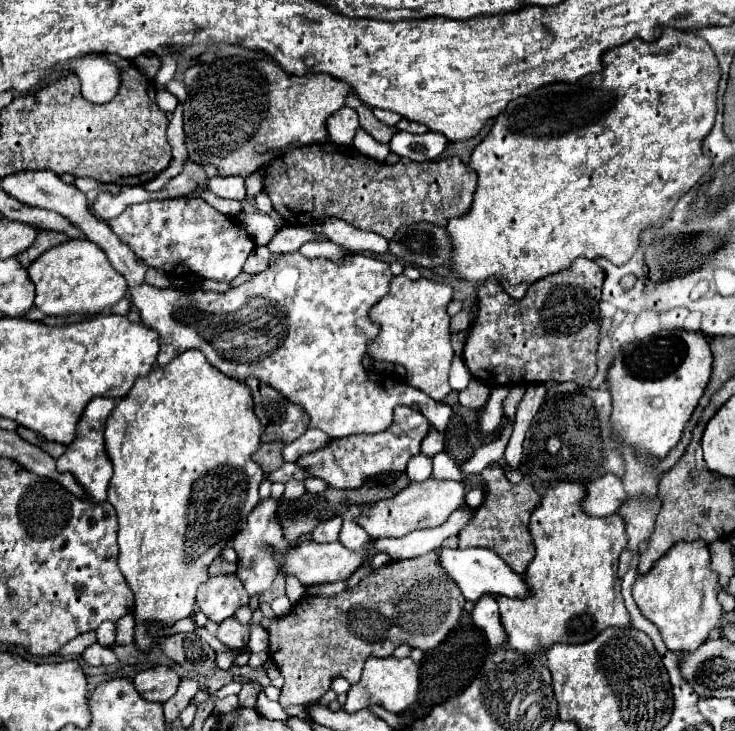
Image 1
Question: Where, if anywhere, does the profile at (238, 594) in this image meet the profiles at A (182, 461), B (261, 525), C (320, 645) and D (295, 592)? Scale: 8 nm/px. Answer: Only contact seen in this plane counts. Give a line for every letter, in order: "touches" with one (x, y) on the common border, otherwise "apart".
A: touches (198, 589)
B: touches (243, 585)
C: apart
D: apart

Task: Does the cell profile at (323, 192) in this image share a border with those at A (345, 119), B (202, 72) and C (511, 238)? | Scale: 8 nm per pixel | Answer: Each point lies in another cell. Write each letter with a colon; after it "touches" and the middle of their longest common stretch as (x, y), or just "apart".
A: touches (340, 143)
B: touches (292, 149)
C: touches (472, 197)

